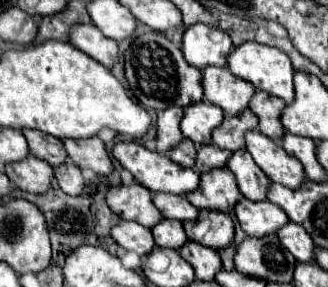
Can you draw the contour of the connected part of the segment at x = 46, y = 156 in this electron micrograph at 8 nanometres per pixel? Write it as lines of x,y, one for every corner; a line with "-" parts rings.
21,130
25,140
27,140
27,146
29,146
29,152
45,162
49,162
53,168
61,166
61,162
67,160
67,154
65,154
65,148
61,146
61,140
59,138
53,138
51,134
41,134
37,130

